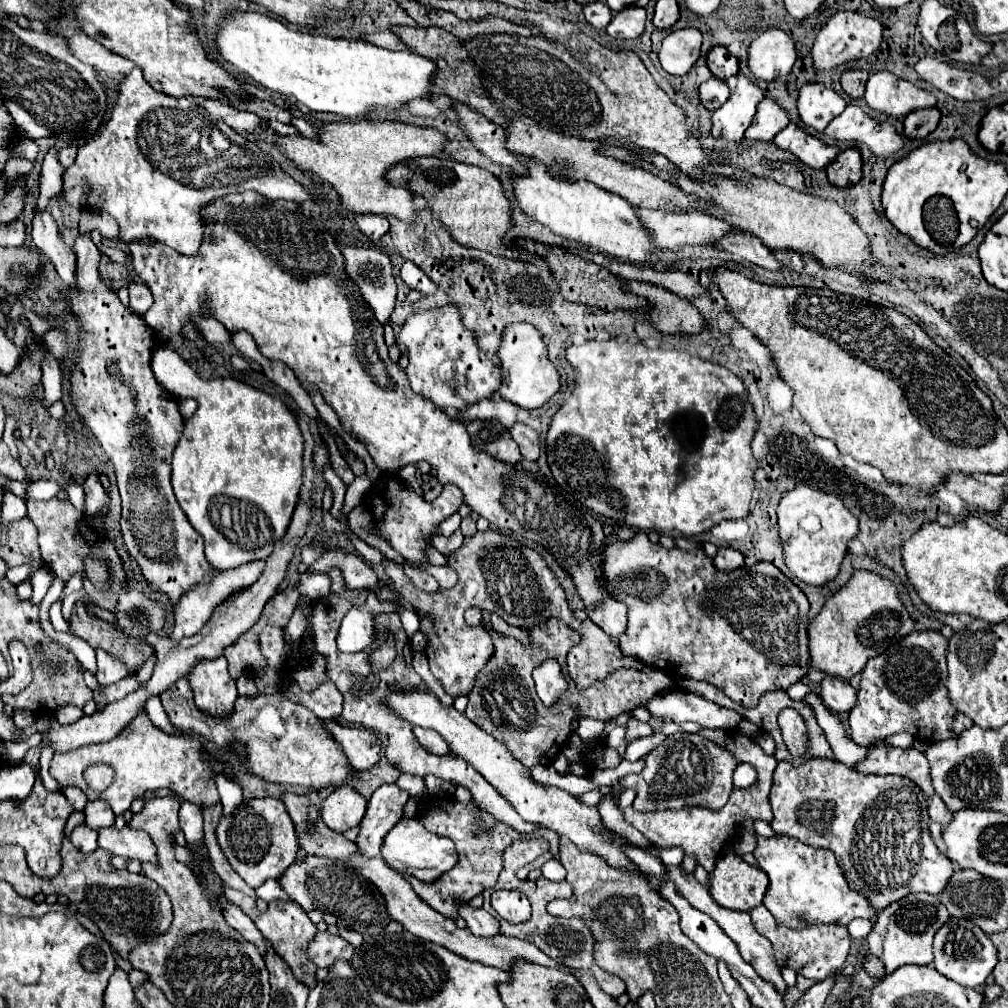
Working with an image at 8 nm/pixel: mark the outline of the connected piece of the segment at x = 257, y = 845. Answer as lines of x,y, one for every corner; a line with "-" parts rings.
275,797
243,801
243,805
233,815
221,817
217,827
217,841
231,867
253,889
263,885
267,879
281,877
281,873
285,873
285,869
295,863
299,851
295,825
283,801

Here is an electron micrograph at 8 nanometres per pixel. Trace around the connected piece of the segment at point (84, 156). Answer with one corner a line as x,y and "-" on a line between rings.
137,67
121,81
121,85
119,85
119,101
117,101
117,105
115,105
113,111
111,111
111,119
107,119
107,123
97,131
97,135
95,135
95,139
93,139
91,143
87,143
85,147
79,149
75,163
63,171
63,197
65,197
65,201
67,201
69,205
73,205
73,207
83,207
83,209
87,209
87,207
93,207
93,209
99,209
99,207
101,207
101,209
105,209
105,211
107,211
111,217
115,217
115,221
119,223
119,229
121,229
119,237
121,237
121,241
125,241
125,243
129,243
129,241
133,241
133,239
145,239
145,237
147,237
147,239
161,241
161,243
173,247
175,251
179,251
179,253
183,253
183,255
195,255
195,253
199,251
199,245
201,245
201,239
203,239
203,221
201,221
201,217
199,217
199,207
205,207
209,201
213,201
213,199
217,199
217,197
223,197
223,195
229,195
229,193
241,193
241,191
247,191
247,189
257,191
257,193
261,193
261,195
265,195
265,197
271,197
271,199
287,199
287,201
295,201
295,203
305,203
305,201
313,201
313,199
315,199
315,197
309,195
299,183
295,183
295,181
279,167
279,163
275,163
275,161
271,159
271,155
263,153
255,143
251,143
251,141
247,141
245,137
241,137
239,133
235,133
235,131
233,131
229,125
225,125
223,121
213,121
213,119
209,117
209,113
205,113
205,109
201,109
199,105
195,105
195,99
193,99
193,97
169,97
169,95
165,95
165,93
161,93
161,91
155,91
155,89
143,79
141,69
137,69

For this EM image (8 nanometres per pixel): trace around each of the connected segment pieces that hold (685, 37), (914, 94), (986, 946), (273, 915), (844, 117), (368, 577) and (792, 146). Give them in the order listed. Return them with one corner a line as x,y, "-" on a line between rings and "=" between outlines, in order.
687,27
669,33
659,49
659,63
669,75
687,75
699,59
701,31
=
889,71
869,77
865,101
871,109
891,117
905,117
917,109
935,107
935,97
929,91
923,91
=
953,917
947,921
947,925
943,925
935,933
933,955
935,955
933,965
941,975
973,989
981,987
985,979
991,975
993,967
997,965
997,949
991,943
989,935
985,935
977,925
973,925
973,921
953,919
=
227,885
223,887
223,893
225,893
225,897
227,897
229,901
233,901
235,905
239,905
245,915
249,915
249,917
253,919
255,927
263,933
265,939
271,941
271,945
277,949
277,953
279,953
279,955
285,959
285,963
293,969
295,977
297,977
301,983
305,983
307,987
313,987
313,985
315,985
315,971
317,971
317,967
309,961
309,957
305,957
305,945
315,937
317,927
315,927
315,923
307,917
307,913
305,913
299,905
293,905
293,901
271,901
271,903
269,903
269,909
263,913
263,911
257,909
255,901
253,901
251,897
247,897
245,893
235,891
235,889
227,887
=
849,105
835,117
823,133
837,141
863,143
875,157
891,157
903,149
903,139
889,123
877,123
855,105
=
336,548
328,550
309,567
309,573
327,573
330,568
341,569
347,587
351,589
377,589
379,579
373,569
355,553
=
789,123
775,139
773,143
779,149
785,149
793,153
801,163
805,163
811,169
825,169
829,163
835,161
839,149
821,143
817,137
805,133
797,125

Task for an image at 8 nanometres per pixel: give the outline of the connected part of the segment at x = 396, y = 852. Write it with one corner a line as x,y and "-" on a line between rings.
401,819
385,837
383,845
381,845
381,857
383,861
401,873
407,873
415,879
419,879
421,883
433,883
437,881
443,873
447,873
455,863
457,863
457,851
451,839
441,837
441,835
433,835
429,833
419,821
415,819

